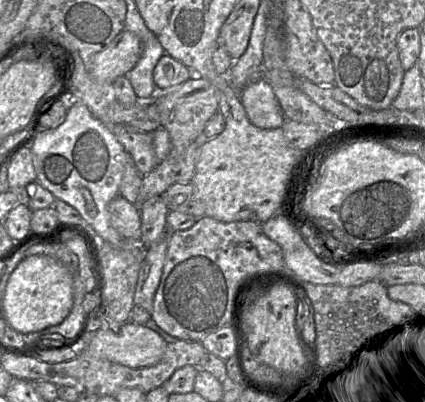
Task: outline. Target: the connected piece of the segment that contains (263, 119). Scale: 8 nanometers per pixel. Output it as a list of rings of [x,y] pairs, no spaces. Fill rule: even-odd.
[[[262,77],[249,82],[240,91],[239,99],[248,119],[258,128],[279,128],[286,119],[272,87]]]

